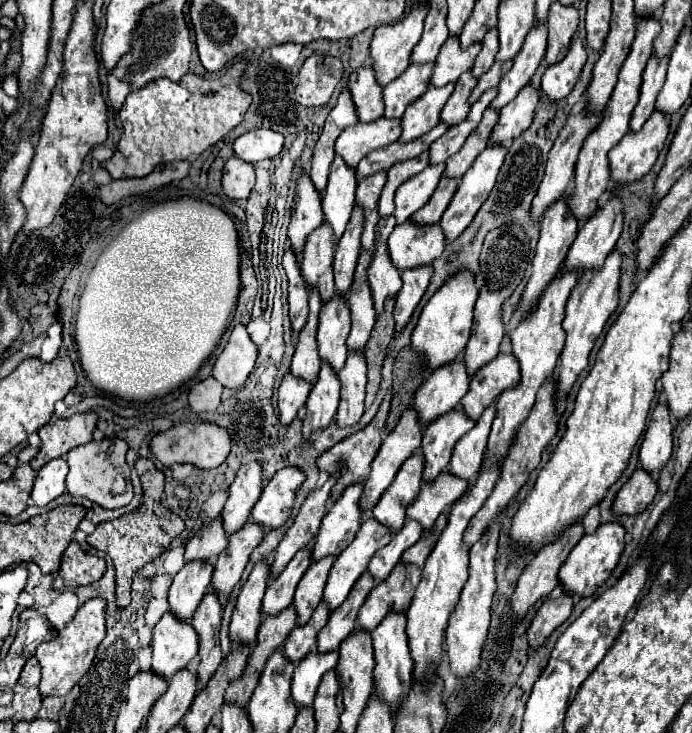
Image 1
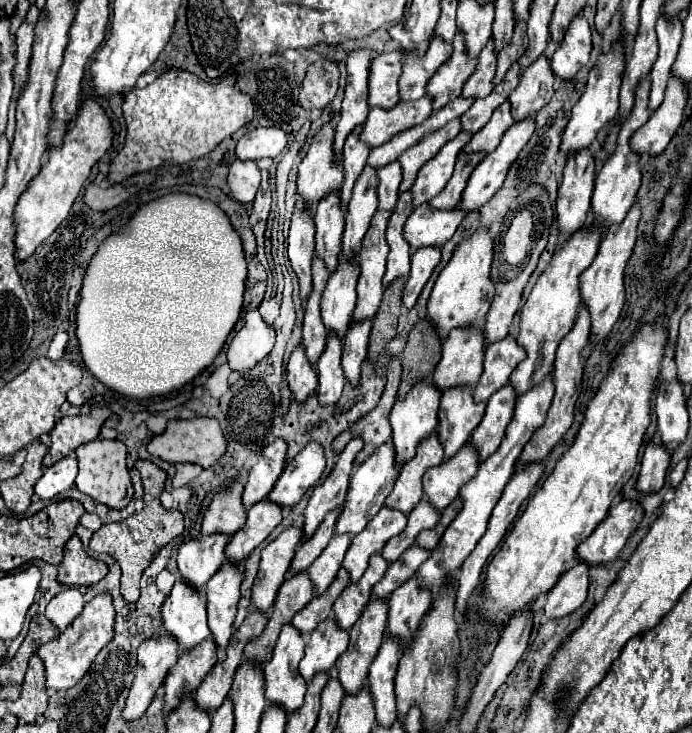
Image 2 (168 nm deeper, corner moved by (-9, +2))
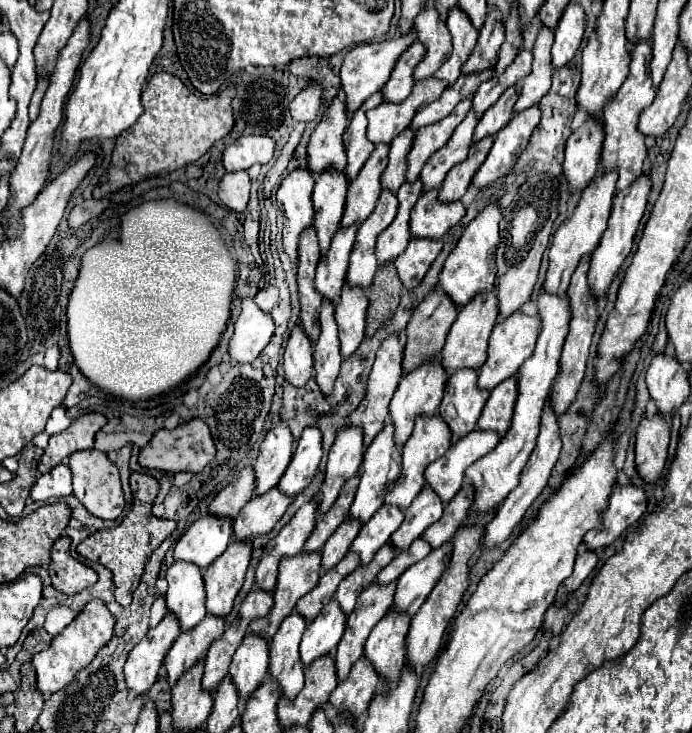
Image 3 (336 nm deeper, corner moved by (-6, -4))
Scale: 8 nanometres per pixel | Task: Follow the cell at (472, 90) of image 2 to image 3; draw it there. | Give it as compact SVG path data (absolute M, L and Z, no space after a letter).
M488 9L488 17L484 27L480 29L478 43L470 55L470 59L462 65L462 75L472 75L484 69L492 69L496 65L496 57L504 39L504 25L500 11Z

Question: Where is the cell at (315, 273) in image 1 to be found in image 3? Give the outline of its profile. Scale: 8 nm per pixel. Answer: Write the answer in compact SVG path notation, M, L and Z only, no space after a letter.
M326 171L316 179L314 185L314 229L318 233L320 251L326 253L330 249L334 233L340 229L340 219L344 213L348 179L344 173Z

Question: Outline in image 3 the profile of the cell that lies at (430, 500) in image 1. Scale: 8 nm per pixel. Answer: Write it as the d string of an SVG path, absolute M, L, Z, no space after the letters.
M472 431L470 435L462 437L452 449L448 449L442 459L436 459L426 467L426 485L442 499L444 505L450 503L450 499L462 487L466 467L492 451L496 443L498 435L494 431Z

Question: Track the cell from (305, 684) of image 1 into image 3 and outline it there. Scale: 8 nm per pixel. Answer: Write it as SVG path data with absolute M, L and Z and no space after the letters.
M336 601L322 607L320 615L308 623L302 643L300 643L300 657L302 663L308 667L314 659L326 657L334 653L346 629L346 615L340 611Z

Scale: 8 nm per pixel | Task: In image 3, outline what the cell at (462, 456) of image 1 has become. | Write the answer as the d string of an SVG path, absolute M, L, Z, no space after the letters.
M514 377L506 379L500 387L496 387L490 393L490 399L486 401L486 405L482 409L482 415L478 419L478 429L496 431L498 435L504 435L510 429L508 425L512 421L516 393L518 393L518 385L516 385Z

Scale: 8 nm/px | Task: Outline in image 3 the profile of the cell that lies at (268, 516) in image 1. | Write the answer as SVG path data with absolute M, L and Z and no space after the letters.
M308 427L298 441L292 461L278 483L278 489L288 497L296 497L298 493L302 493L312 483L320 459L322 459L322 435L318 429Z

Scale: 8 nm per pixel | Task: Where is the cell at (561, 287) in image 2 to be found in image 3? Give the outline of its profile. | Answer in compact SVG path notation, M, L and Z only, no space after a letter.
M612 171L608 175L598 175L584 191L582 191L582 199L576 205L574 213L570 219L566 219L558 231L552 237L552 247L548 253L548 271L546 271L546 281L542 285L544 293L550 295L558 295L558 297L566 297L568 285L570 285L570 277L574 273L574 269L578 267L580 259L584 255L592 255L592 251L598 247L602 233L608 227L608 217L612 211L612 197L614 197L614 185L616 185L618 173Z

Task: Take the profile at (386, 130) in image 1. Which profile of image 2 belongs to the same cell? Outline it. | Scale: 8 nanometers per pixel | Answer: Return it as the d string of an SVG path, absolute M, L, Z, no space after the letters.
M429 95L417 99L417 101L401 101L393 109L371 109L361 141L369 143L371 147L379 147L387 143L395 133L401 133L413 125L419 125L425 117L431 113L431 99Z

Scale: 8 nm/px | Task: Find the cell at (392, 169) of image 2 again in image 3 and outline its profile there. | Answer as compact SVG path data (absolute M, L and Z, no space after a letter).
M402 131L394 143L390 143L390 153L388 153L388 167L382 173L382 189L386 191L398 191L398 187L404 183L404 173L406 173L406 155L412 147L412 137L414 131Z

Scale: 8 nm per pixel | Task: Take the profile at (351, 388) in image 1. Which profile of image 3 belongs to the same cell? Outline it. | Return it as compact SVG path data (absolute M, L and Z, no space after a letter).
M344 287L342 299L336 305L336 323L340 331L342 357L348 359L364 339L364 321L366 321L368 297L362 289Z

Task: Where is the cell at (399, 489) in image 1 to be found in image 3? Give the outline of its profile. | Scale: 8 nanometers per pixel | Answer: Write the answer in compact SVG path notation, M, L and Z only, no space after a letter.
M440 415L418 417L416 425L414 425L414 431L412 431L410 439L404 445L402 475L400 475L400 479L396 483L390 485L390 489L386 493L386 505L396 505L398 509L406 511L410 507L410 503L418 497L422 487L424 487L424 469L428 467L428 463L434 463L438 457L442 457L448 447L450 447L450 429L446 427L444 419Z

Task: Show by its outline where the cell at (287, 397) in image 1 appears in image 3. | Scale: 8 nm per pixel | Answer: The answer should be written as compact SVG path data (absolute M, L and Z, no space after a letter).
M294 327L284 351L286 381L294 387L304 387L312 377L312 345L302 327Z

